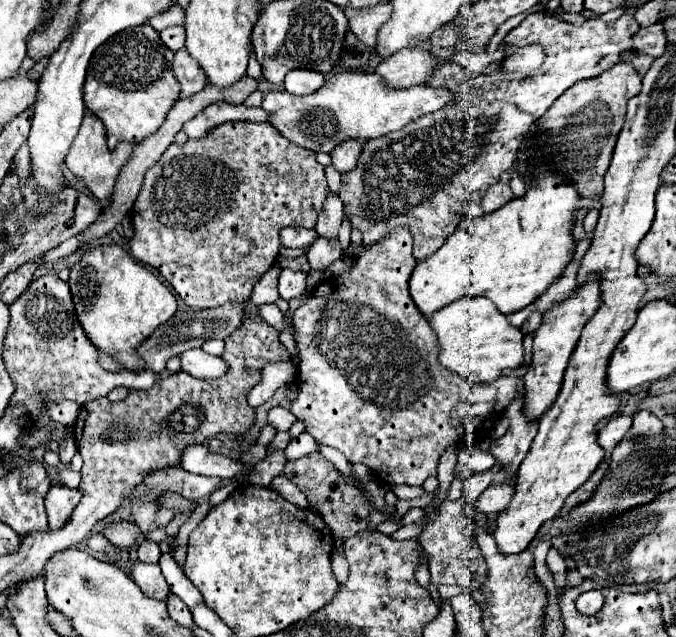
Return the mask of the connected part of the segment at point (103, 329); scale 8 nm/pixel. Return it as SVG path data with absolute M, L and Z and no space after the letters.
M114 244L86 252L82 260L72 266L68 286L76 318L86 338L100 352L122 364L124 370L142 372L144 360L140 360L136 348L176 314L178 304L174 294L150 270L146 270L146 266L138 264L124 248Z

